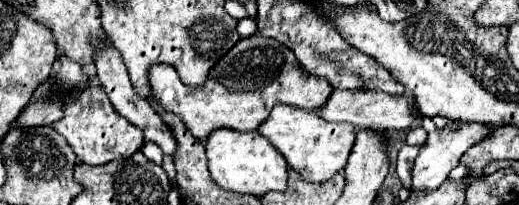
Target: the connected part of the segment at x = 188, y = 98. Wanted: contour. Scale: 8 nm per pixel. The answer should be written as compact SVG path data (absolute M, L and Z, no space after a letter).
M260 33L242 39L232 51L228 51L228 55L216 63L208 83L202 89L180 83L180 77L168 65L152 67L150 85L156 101L166 111L178 115L192 135L200 137L200 141L206 141L208 135L220 127L234 131L256 131L278 103L294 105L306 111L318 111L326 105L334 91L326 79L308 75L308 71L304 71L286 45L276 39L262 37Z

